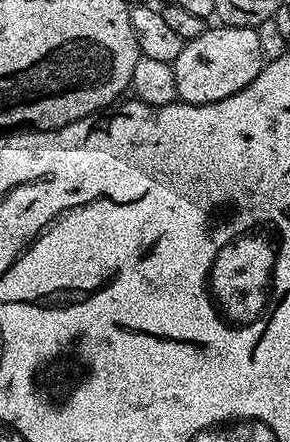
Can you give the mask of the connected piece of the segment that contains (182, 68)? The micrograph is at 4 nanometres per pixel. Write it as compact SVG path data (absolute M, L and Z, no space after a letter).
M213 25L199 37L188 40L173 64L177 97L183 103L214 103L239 93L261 72L263 56L257 29Z

